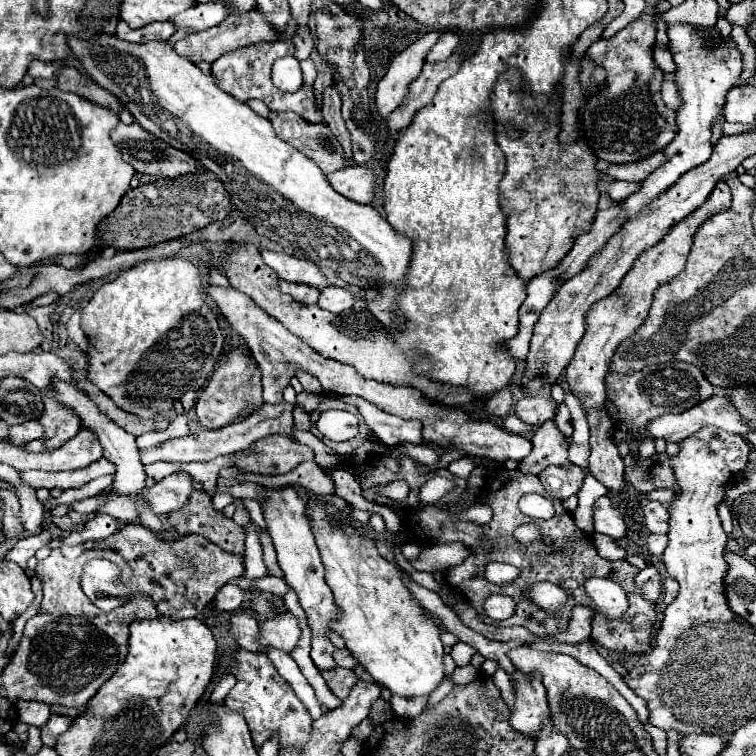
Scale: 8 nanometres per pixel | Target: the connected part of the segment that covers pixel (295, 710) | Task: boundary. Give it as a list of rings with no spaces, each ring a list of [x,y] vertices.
[[[237,649],[233,659],[235,659],[235,663],[233,663],[231,673],[235,675],[237,683],[229,691],[229,695],[225,697],[225,705],[229,709],[239,711],[245,717],[255,745],[259,747],[275,731],[279,731],[281,749],[289,747],[289,745],[303,747],[309,739],[311,715],[305,709],[305,705],[295,697],[295,693],[287,685],[287,681],[283,681],[283,677],[279,677],[271,659],[265,653],[251,653],[251,651],[245,651],[245,649]]]

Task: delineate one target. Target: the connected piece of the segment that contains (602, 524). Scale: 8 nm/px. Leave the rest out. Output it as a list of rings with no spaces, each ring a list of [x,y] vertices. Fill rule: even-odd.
[[[607,495],[599,497],[593,503],[593,527],[597,533],[609,535],[613,539],[625,537],[625,523],[617,509],[611,505],[611,499]]]

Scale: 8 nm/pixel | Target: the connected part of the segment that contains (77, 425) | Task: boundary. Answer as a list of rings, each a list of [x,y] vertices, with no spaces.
[[[49,395],[43,397],[43,403],[45,403],[45,409],[39,423],[45,429],[45,435],[43,435],[45,451],[55,451],[77,435],[77,431],[81,429],[81,421],[73,411],[69,411],[69,407],[55,403]]]

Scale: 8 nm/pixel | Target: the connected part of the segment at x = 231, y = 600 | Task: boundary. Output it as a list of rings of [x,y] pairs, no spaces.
[[[227,583],[227,585],[223,585],[223,589],[219,589],[219,593],[213,597],[209,609],[213,609],[217,615],[221,615],[221,613],[225,613],[225,611],[235,611],[235,609],[239,609],[239,605],[243,603],[243,597],[245,597],[245,593],[243,593],[237,585]]]

